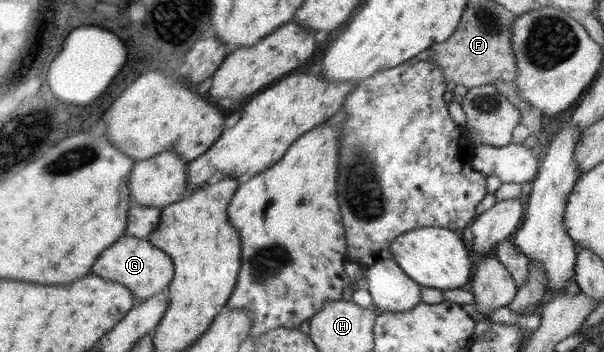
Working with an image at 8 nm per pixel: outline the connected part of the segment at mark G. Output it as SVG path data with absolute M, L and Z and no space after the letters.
M125 233L117 242L103 250L96 258L90 272L105 280L126 286L133 293L135 302L139 302L167 290L168 284L174 277L174 264L166 252L153 246L147 239L135 238Z

